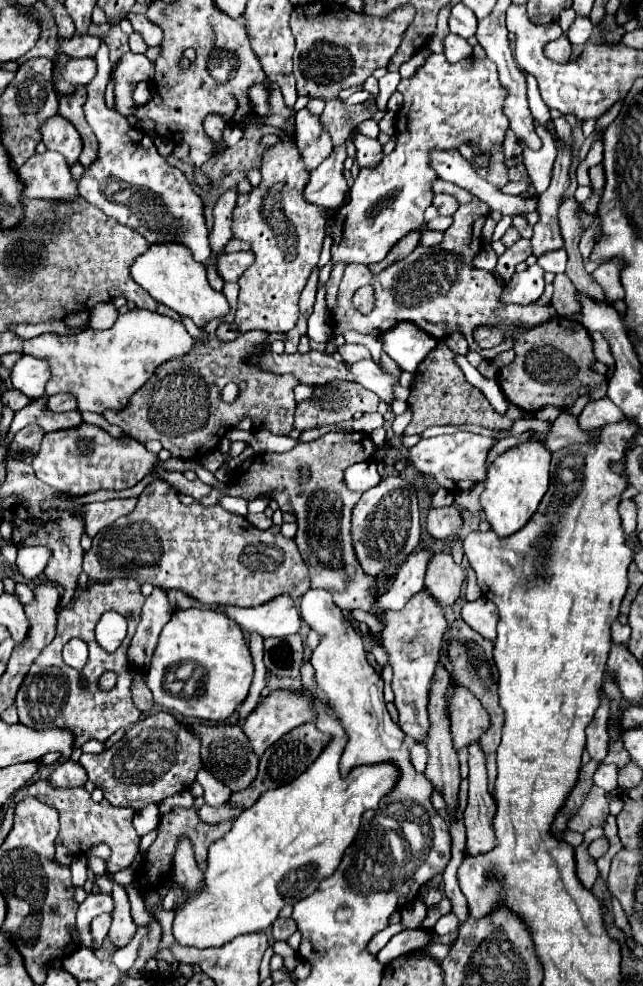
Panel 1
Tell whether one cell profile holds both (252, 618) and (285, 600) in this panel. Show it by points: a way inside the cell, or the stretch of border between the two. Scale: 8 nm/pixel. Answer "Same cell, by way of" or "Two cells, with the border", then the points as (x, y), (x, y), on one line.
Same cell, by way of (263, 621)

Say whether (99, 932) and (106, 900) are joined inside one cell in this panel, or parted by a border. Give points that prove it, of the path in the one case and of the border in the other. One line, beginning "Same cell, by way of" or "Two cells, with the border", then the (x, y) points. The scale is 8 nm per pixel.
Two cells, with the border (92, 946), (92, 935), (90, 926), (93, 922), (93, 919), (95, 917), (101, 916), (102, 914), (112, 914)

